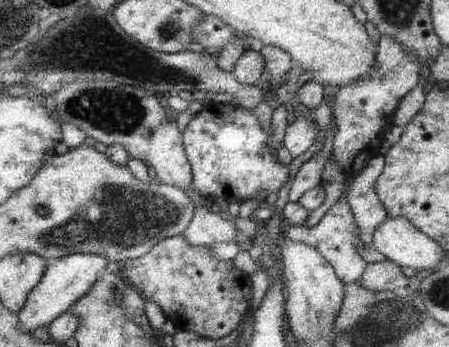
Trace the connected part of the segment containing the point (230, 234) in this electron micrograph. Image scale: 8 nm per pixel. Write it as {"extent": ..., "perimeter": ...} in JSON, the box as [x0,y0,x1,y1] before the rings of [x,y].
{"extent":[180,196,241,246],"perimeter":[[[196,196],[193,215],[180,236],[189,245],[208,246],[211,243],[225,243],[240,240],[235,228],[234,219],[237,217],[241,201],[233,201],[227,207],[232,219],[223,220],[219,213],[208,210],[209,199],[206,196]]]}

